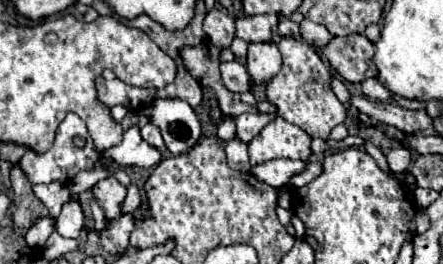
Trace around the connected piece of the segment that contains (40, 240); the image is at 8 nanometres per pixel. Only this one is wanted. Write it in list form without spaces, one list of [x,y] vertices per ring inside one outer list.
[[[47,216],[47,218],[41,218],[35,226],[31,226],[27,232],[25,232],[25,244],[29,248],[43,248],[49,234],[55,230],[53,226],[53,220]]]

